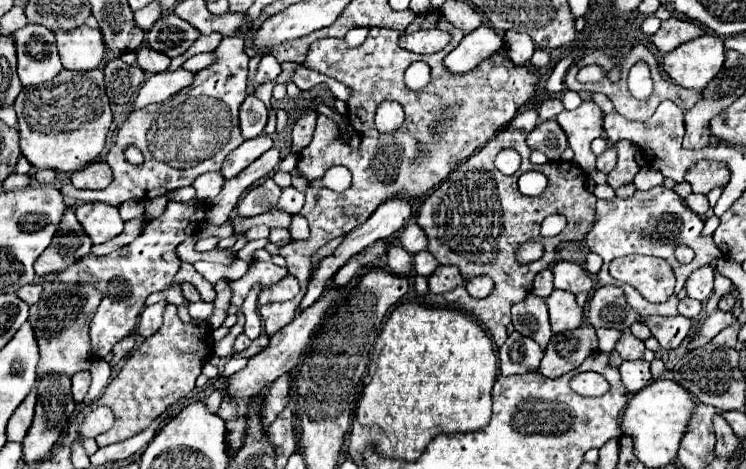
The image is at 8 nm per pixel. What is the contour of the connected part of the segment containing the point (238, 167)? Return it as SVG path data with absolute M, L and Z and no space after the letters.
M259 135L253 137L249 141L243 141L235 151L231 151L231 155L227 155L227 159L223 161L221 173L225 179L233 179L235 175L239 175L247 165L251 165L257 157L261 157L267 149L273 147L271 137L267 135Z

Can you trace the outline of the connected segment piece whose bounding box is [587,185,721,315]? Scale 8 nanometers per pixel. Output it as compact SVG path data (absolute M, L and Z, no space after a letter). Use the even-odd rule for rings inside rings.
M663 185L653 187L649 191L635 191L627 199L619 199L619 197L613 197L609 201L599 199L597 201L597 221L595 221L593 231L587 235L587 247L599 257L603 257L603 267L597 275L599 285L619 285L625 291L629 305L640 315L677 315L677 291L681 291L685 279L701 265L707 265L713 259L721 257L721 251L713 243L713 237L705 237L701 231L703 231L701 217L695 215L673 189L665 189ZM679 243L687 243L695 251L695 259L691 263L679 263L675 259L673 251L675 251L675 245ZM629 253L655 255L655 257L665 259L671 267L675 267L677 285L675 285L675 293L667 299L667 303L653 305L645 301L643 295L639 295L639 291L635 291L631 285L619 283L617 279L609 275L609 263L615 257L623 257Z

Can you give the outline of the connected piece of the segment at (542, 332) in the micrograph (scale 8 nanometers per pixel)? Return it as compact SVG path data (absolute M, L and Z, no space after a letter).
M529 293L523 301L519 301L511 307L511 315L513 315L515 331L535 339L541 345L541 349L547 347L547 343L551 339L551 327L549 327L545 299Z

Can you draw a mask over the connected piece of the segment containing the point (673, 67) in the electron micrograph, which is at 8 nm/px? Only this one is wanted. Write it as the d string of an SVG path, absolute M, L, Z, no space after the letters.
M705 33L663 57L663 71L681 87L701 91L721 69L725 47L721 37Z

